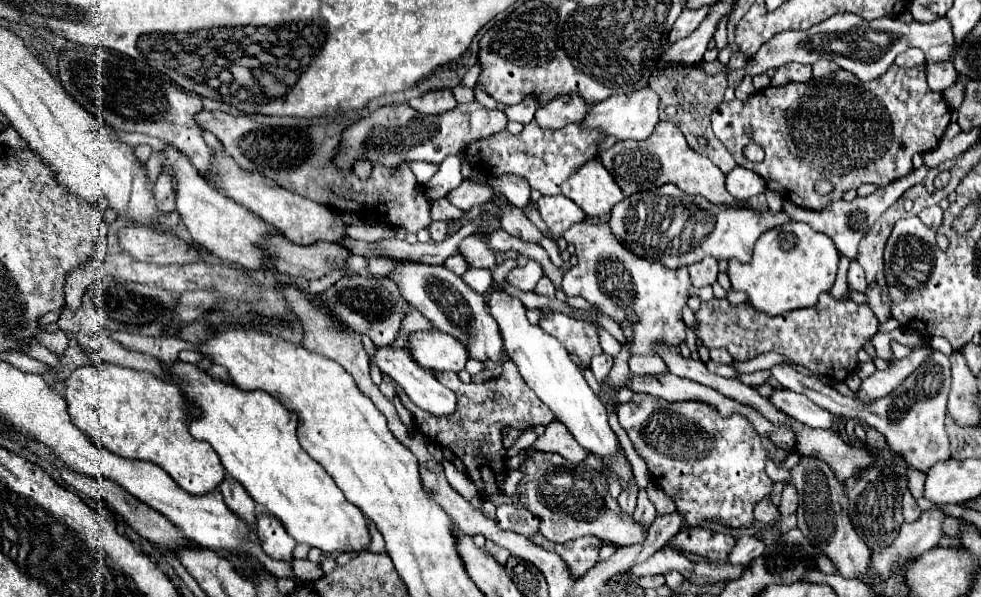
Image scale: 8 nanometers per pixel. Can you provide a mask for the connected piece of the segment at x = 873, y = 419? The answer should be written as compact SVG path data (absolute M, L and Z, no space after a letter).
M937 350L931 352L931 356L911 376L907 376L907 380L899 388L895 388L895 392L883 396L883 400L875 400L875 404L869 404L869 406L859 404L859 400L855 398L847 398L839 394L833 386L817 378L797 372L789 364L775 364L771 368L771 374L785 388L809 396L821 408L827 408L837 416L845 416L853 420L857 418L867 422L871 428L875 428L885 436L887 446L893 452L899 452L899 456L903 456L909 468L913 470L927 474L931 466L935 466L937 462L947 462L951 458L949 436L943 426L943 420L947 414L947 392L951 384L951 364L949 364L949 358Z

